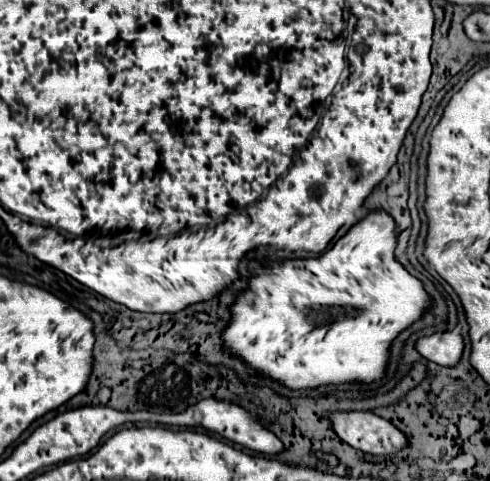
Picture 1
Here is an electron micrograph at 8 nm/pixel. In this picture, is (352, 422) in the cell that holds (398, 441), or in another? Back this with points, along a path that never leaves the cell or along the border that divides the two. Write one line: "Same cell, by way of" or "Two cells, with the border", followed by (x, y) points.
Same cell, by way of (394, 434)

